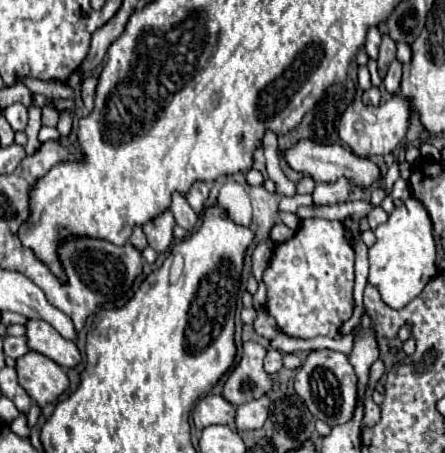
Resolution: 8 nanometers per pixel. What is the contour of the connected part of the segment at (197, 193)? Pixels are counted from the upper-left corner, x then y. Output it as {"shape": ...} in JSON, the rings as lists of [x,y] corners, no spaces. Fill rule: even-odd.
{"shape":[[[194,182],[194,184],[192,184],[192,188],[190,188],[190,190],[188,190],[188,194],[186,194],[188,204],[190,204],[190,206],[192,206],[192,210],[194,210],[194,212],[198,212],[198,214],[202,212],[206,198],[208,198],[208,186],[206,186],[204,182]]]}

